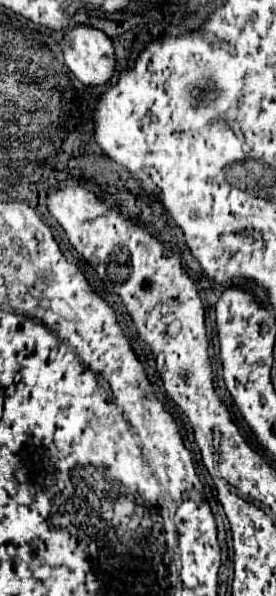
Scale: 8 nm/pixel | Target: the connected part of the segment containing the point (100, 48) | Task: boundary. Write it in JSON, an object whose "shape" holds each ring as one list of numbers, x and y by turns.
{"shape":[[76,25,64,33,64,63,84,85,104,85,116,63,110,37,90,25]]}

